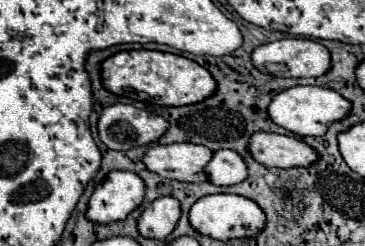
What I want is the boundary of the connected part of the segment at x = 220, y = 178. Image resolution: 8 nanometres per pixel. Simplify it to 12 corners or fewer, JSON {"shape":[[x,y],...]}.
{"shape":[[232,150],[214,152],[204,172],[214,186],[232,186],[248,176]]}

